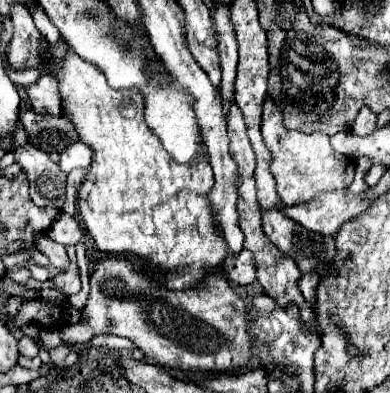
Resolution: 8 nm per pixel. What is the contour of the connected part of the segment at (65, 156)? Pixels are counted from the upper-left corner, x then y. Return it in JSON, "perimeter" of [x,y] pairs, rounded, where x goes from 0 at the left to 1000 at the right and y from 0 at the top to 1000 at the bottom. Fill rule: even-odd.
{"perimeter":[[[208,359],[177,369],[177,379],[167,379],[156,389],[151,425],[167,440],[177,440],[177,435],[187,435],[197,425],[228,425],[228,420],[233,420],[233,379]]]}

